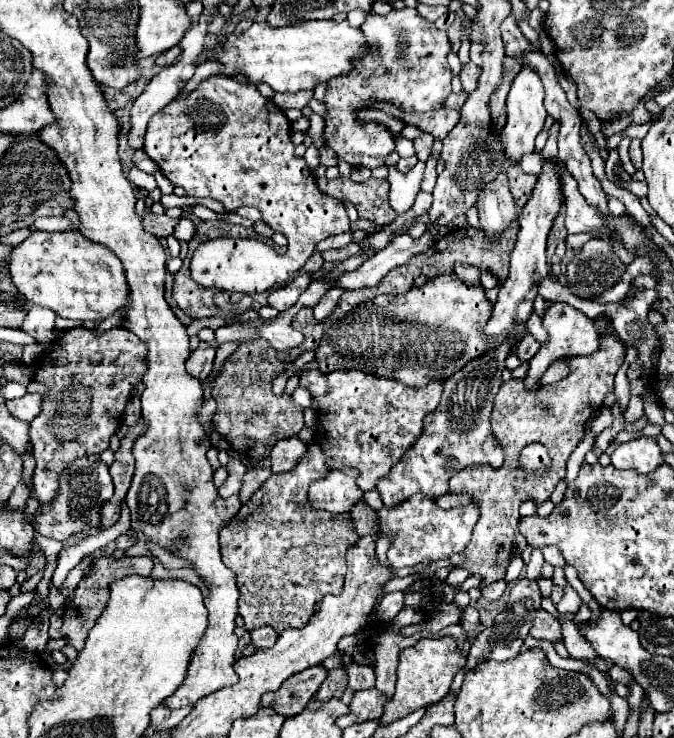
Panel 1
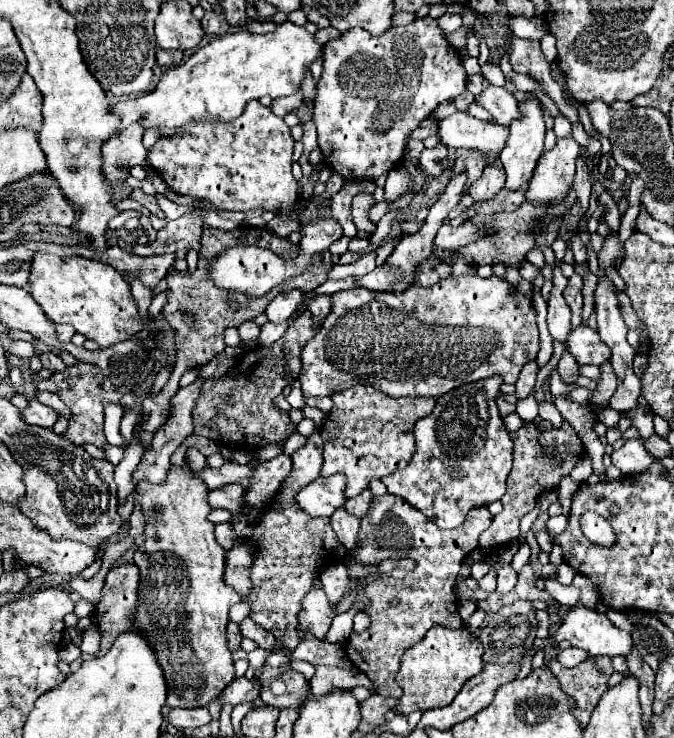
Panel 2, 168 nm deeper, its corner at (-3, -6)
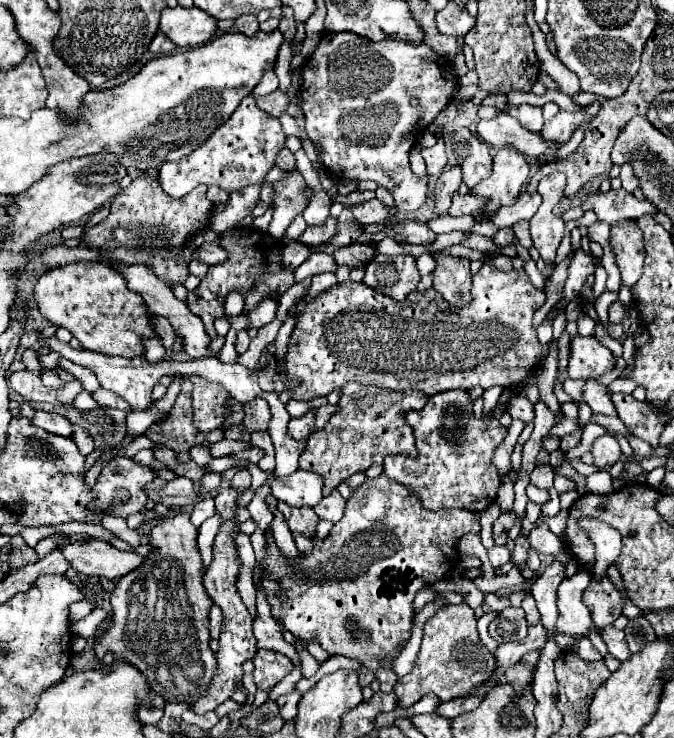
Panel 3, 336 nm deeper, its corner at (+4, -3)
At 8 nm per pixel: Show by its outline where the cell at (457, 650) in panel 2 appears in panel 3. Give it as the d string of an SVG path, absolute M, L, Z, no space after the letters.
M444 603L426 623L422 647L416 657L414 669L398 679L394 685L396 695L400 697L400 707L412 707L426 693L436 693L442 701L474 695L474 689L486 681L490 681L496 669L494 653L486 649L476 631L476 615L466 603L450 605Z

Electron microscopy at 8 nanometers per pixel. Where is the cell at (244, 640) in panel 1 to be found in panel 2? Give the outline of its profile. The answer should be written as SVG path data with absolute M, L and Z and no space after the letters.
M230 621L227 626L227 644L231 652L235 652L240 649L242 638L243 636L240 632L239 625Z

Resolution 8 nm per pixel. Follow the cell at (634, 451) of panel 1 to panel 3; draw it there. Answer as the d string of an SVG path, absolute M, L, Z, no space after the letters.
M602 435L592 443L592 457L594 457L594 465L596 467L604 467L608 463L616 463L620 461L620 445L612 435Z

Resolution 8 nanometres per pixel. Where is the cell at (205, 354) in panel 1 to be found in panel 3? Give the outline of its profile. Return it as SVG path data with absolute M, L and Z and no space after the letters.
M114 457L108 465L102 467L100 477L96 479L96 485L92 487L92 491L96 493L96 501L88 505L88 515L90 513L112 513L114 517L126 519L130 513L138 513L140 509L146 507L146 501L148 501L144 493L144 485L154 479L156 475L150 471L150 467L144 467L128 457Z

